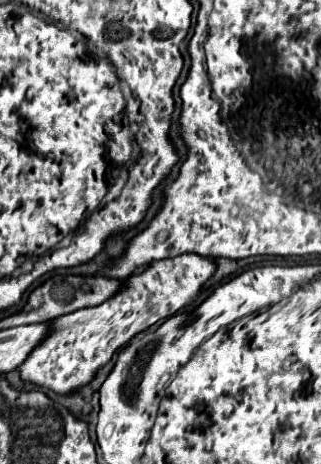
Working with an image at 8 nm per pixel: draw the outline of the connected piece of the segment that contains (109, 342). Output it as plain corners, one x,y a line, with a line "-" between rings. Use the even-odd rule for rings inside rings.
191,253
175,259
153,261
145,273
129,277
127,287
105,303
57,317
49,337
19,367
21,379
49,387
59,395
67,395
87,385
95,377
97,369
105,365
113,353
125,347
131,337
189,305
213,271
215,263
209,257

